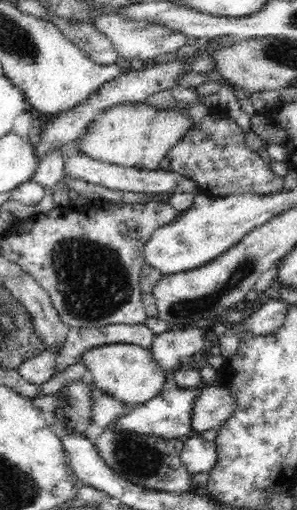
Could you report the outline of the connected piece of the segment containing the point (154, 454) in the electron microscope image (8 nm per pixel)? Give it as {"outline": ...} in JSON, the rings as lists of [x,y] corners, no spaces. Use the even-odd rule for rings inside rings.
{"outline":[[[119,417],[97,436],[95,445],[98,454],[112,470],[115,470],[115,473],[119,473],[127,481],[132,481],[149,489],[158,489],[175,494],[200,491],[193,480],[193,475],[180,460],[184,446],[181,438],[167,439],[155,437],[154,434],[129,433],[117,426],[118,419]]]}

